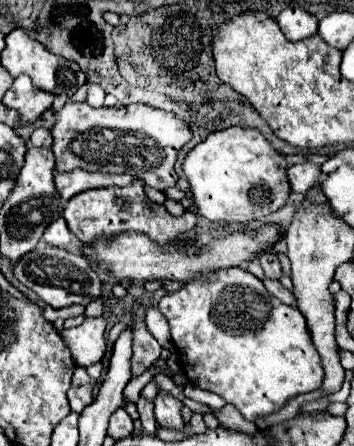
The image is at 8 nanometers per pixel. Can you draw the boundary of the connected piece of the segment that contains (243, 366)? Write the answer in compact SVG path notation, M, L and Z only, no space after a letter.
M228 267L214 273L212 279L194 279L184 289L176 293L166 293L160 299L158 309L168 319L172 343L180 355L180 365L184 375L192 385L220 395L226 403L232 403L244 419L256 421L270 413L278 413L288 399L310 393L320 385L324 371L320 369L320 357L308 337L308 327L304 325L304 315L276 297L272 297L260 279L252 273Z

